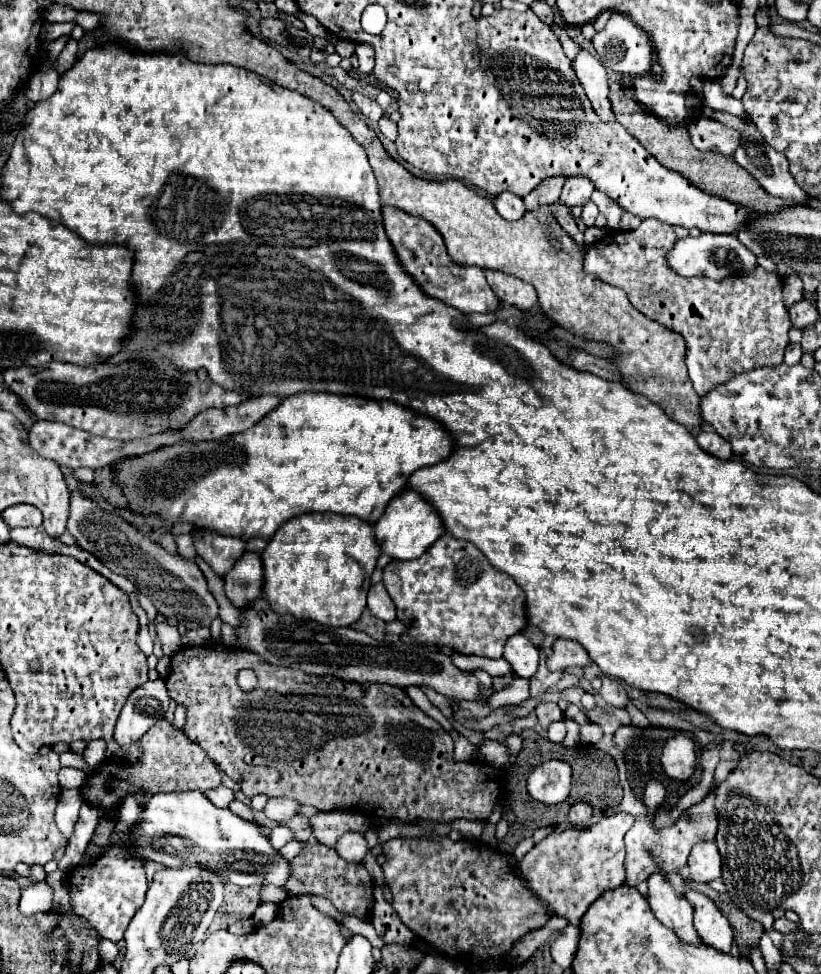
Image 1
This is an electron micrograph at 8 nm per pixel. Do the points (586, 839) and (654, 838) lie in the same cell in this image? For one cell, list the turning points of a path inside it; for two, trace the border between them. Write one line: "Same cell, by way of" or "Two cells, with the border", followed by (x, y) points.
Two cells, with the border (625, 883), (625, 860), (627, 851), (624, 843), (624, 837), (625, 834), (632, 828), (633, 821)

